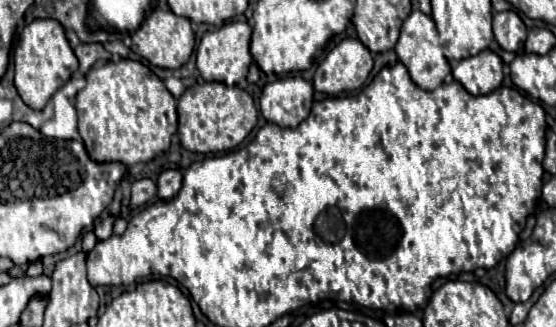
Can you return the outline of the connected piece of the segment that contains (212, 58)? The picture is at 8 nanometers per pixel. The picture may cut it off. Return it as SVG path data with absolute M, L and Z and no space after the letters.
M229 22L213 32L205 32L201 44L197 48L197 70L207 82L223 82L227 86L237 86L245 80L249 64L251 64L251 26L247 22Z

